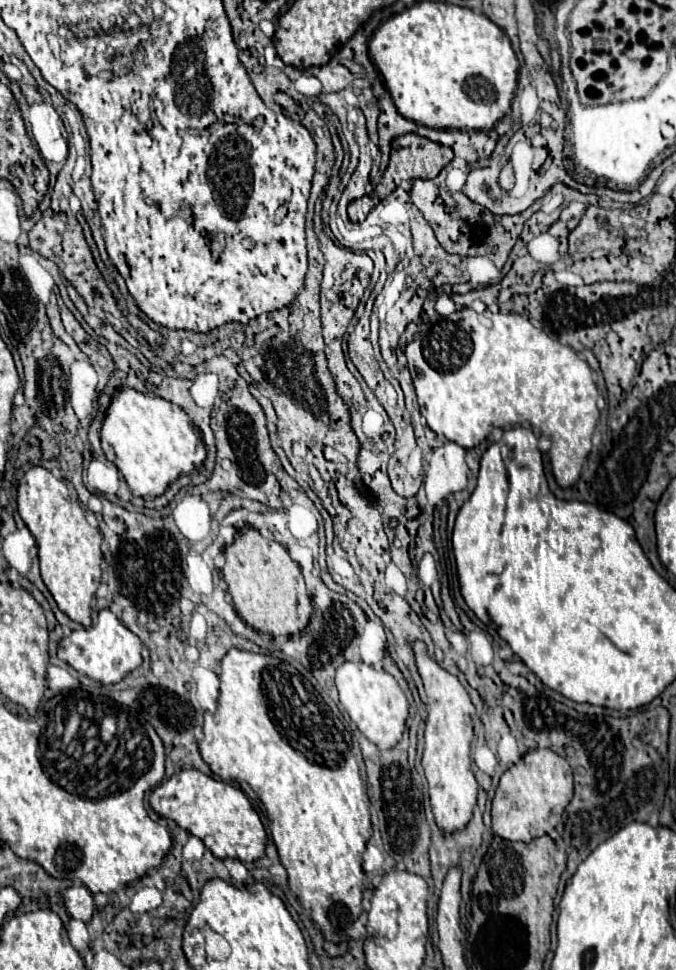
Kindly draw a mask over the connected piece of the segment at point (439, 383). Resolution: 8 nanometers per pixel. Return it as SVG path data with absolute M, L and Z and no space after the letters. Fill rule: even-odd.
M461 308L449 316L433 314L421 318L419 330L405 346L405 354L421 414L435 434L445 436L463 448L475 448L493 428L509 428L529 422L551 440L549 458L557 484L561 488L569 488L579 480L583 462L591 452L592 436L599 420L599 392L591 380L589 364L575 350L563 346L559 340L549 338L525 316L501 312L493 314L489 310L479 314L471 308Z

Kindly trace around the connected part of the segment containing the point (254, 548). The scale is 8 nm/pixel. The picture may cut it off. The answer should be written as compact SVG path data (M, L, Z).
M245 526L235 542L225 548L225 564L221 568L227 592L239 616L257 632L271 636L291 636L301 632L311 618L311 598L305 588L299 564L291 560L287 548L275 540L263 538L259 530Z

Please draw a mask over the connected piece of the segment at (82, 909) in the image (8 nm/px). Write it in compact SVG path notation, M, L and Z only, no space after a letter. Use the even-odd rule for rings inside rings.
M71 886L63 892L63 900L65 900L65 908L67 914L75 920L81 922L89 922L93 912L95 912L95 904L91 898L91 892L85 886Z

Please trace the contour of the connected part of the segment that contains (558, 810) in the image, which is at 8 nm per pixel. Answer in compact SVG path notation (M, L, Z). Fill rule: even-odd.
M531 750L503 776L493 798L493 832L511 842L531 842L553 830L573 798L573 774L565 758L553 750Z

